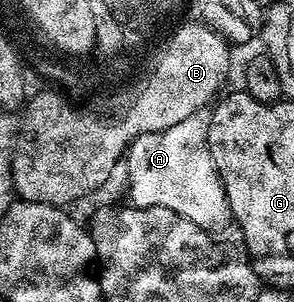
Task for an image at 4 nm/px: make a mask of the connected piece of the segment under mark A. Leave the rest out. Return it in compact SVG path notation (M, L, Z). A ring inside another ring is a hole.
M205 107L166 130L142 134L133 140L130 147L127 148L124 158L131 198L129 201L133 207L162 206L165 209L174 210L211 234L221 233L220 230L231 225L233 221L231 206L228 205L227 194L224 193L223 180L220 178L212 160L212 154L208 150L207 136L210 124L211 111Z

